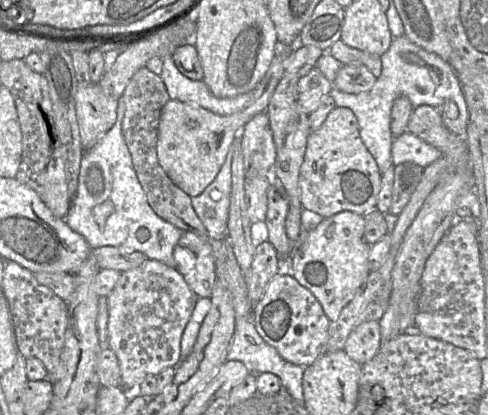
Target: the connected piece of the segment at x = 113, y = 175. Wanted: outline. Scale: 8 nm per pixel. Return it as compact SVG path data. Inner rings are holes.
M121 96L115 124L96 145L83 153L77 190L65 221L73 231L84 237L91 249L115 246L126 251L138 251L148 259L176 268L173 250L183 230L160 218L150 207L122 133L124 113L125 103Z

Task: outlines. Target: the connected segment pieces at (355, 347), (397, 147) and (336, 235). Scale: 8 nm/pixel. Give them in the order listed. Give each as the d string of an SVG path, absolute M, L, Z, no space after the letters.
M379 321L361 323L349 334L343 351L359 363L364 365L370 361L381 346L381 333Z
M407 131L394 137L391 151L394 166L412 162L425 168L443 156L440 150Z
M342 211L331 217L324 218L314 229L309 232L304 232L301 243L296 245L294 252L290 256L290 275L292 275L302 286L307 288L315 296L330 321L333 321L338 317L341 310L350 302L353 296L360 289L370 272L368 267L368 256L371 245L369 245L364 239L364 225L364 217L351 211Z

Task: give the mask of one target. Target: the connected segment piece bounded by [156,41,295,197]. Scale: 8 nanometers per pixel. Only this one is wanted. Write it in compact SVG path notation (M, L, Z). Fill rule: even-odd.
M276 41L276 55L262 80L252 90L253 99L248 106L231 115L218 115L193 104L170 99L162 109L157 157L163 170L171 181L190 197L200 195L216 178L234 138L256 114L266 112L274 90L280 82L285 60L295 46L284 46Z

